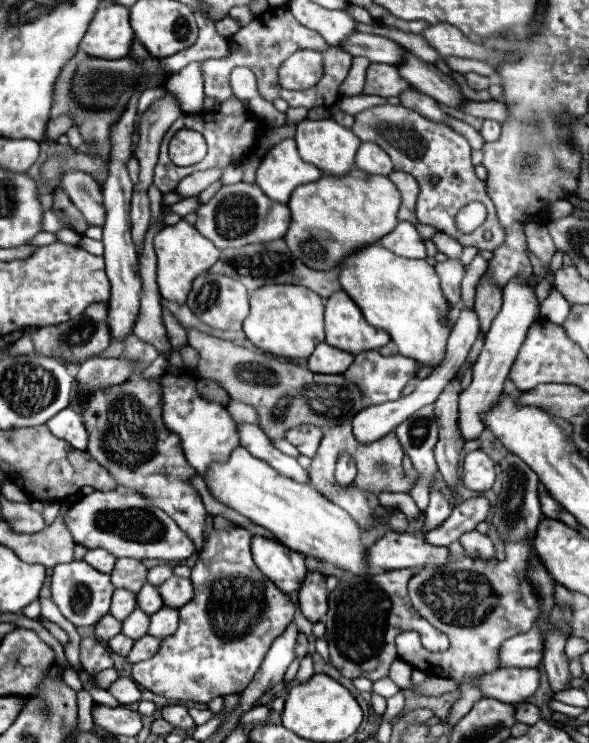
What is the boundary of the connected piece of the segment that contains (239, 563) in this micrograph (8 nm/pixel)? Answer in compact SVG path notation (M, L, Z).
M239 526L231 532L213 530L191 572L195 594L183 608L179 608L179 628L173 636L161 640L161 648L153 658L133 664L133 680L137 684L167 700L189 700L201 704L207 704L215 696L243 692L249 686L271 642L285 630L295 614L295 604L291 598L283 594L255 566L251 558L251 538L253 534Z

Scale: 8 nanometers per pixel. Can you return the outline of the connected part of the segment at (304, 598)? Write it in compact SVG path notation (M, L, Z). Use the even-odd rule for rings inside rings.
M309 572L299 590L299 606L309 622L321 622L327 612L327 588L325 576L319 572Z

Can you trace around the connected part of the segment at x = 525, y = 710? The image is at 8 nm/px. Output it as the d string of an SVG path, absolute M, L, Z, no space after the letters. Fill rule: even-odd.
M523 702L517 706L517 720L523 722L523 724L529 724L533 726L537 720L541 720L541 710L537 704L531 704L531 702Z

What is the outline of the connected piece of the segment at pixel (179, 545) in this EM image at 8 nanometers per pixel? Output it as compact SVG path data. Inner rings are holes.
M131 490L93 492L83 496L69 508L65 522L75 542L87 546L89 550L103 548L117 558L127 556L135 560L157 558L163 562L183 562L197 552L193 540L177 526L173 518Z

